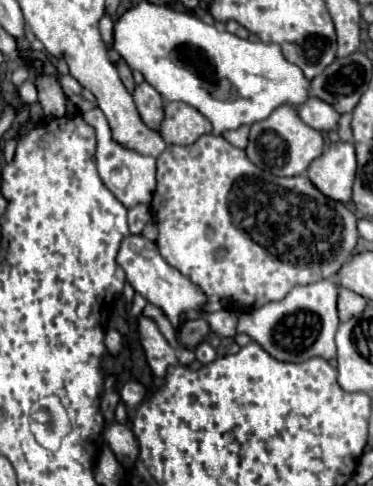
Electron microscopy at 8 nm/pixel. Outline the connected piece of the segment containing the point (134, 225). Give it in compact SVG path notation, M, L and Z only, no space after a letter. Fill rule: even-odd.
M138 204L128 210L128 226L132 234L140 234L148 220L152 220L152 212L146 204Z

